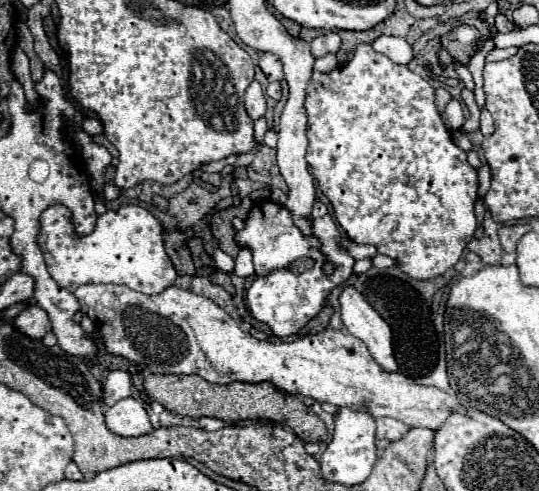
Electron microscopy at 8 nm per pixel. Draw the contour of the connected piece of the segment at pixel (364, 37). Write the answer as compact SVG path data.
M380 23L378 27L372 27L370 31L336 31L342 39L342 47L336 53L338 55L338 63L346 63L352 55L352 51L360 45L360 43L372 43L376 37L380 37L384 33L384 23Z

